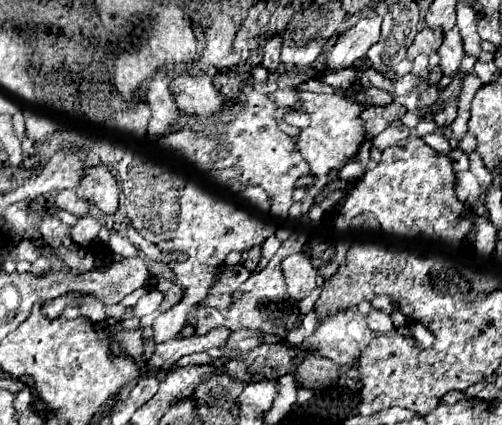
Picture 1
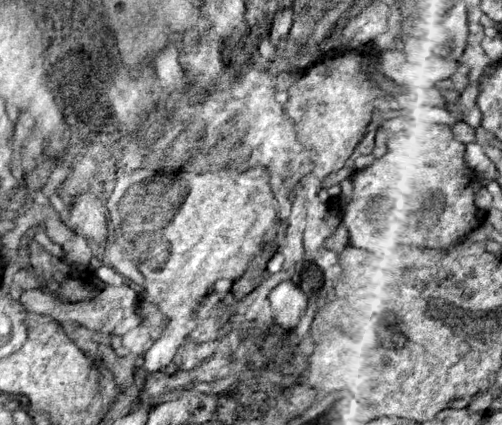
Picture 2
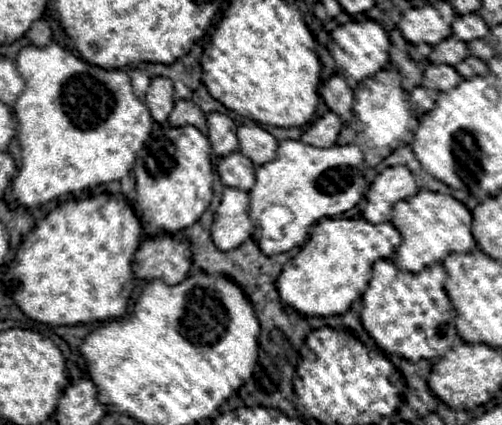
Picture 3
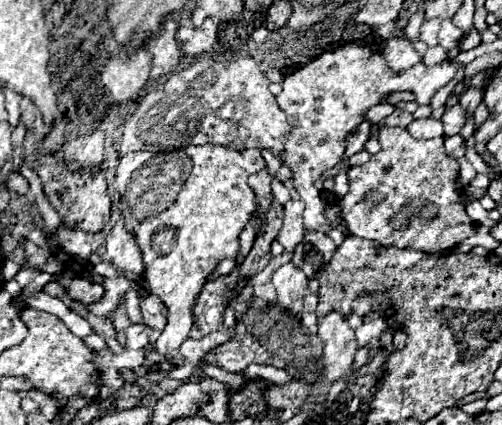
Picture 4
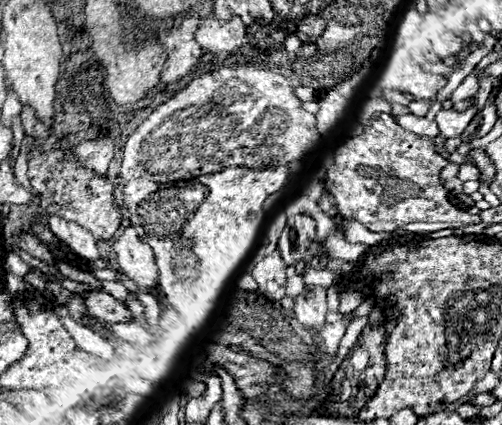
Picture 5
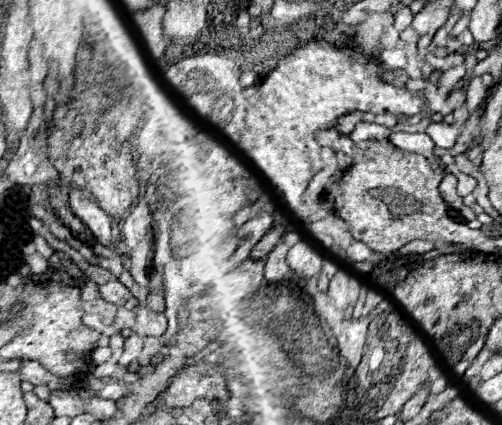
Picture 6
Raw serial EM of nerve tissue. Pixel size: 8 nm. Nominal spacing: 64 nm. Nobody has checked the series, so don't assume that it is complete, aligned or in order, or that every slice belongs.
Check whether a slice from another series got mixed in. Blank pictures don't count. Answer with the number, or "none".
3

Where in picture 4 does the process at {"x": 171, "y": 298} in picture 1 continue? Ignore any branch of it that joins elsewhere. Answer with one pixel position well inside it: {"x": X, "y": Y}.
{"x": 155, "y": 314}

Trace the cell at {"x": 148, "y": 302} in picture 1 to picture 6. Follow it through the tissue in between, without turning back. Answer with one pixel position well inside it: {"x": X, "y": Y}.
{"x": 134, "y": 347}

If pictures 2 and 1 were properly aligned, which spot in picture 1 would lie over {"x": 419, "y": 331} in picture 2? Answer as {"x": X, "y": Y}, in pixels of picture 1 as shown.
{"x": 427, "y": 312}

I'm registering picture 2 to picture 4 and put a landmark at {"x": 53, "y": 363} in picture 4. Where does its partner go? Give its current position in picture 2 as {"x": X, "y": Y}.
{"x": 50, "y": 375}

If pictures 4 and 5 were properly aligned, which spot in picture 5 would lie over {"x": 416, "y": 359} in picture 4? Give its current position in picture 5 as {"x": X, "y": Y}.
{"x": 405, "y": 349}

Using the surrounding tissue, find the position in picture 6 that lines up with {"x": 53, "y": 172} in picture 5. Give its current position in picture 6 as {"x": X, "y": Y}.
{"x": 71, "y": 148}

